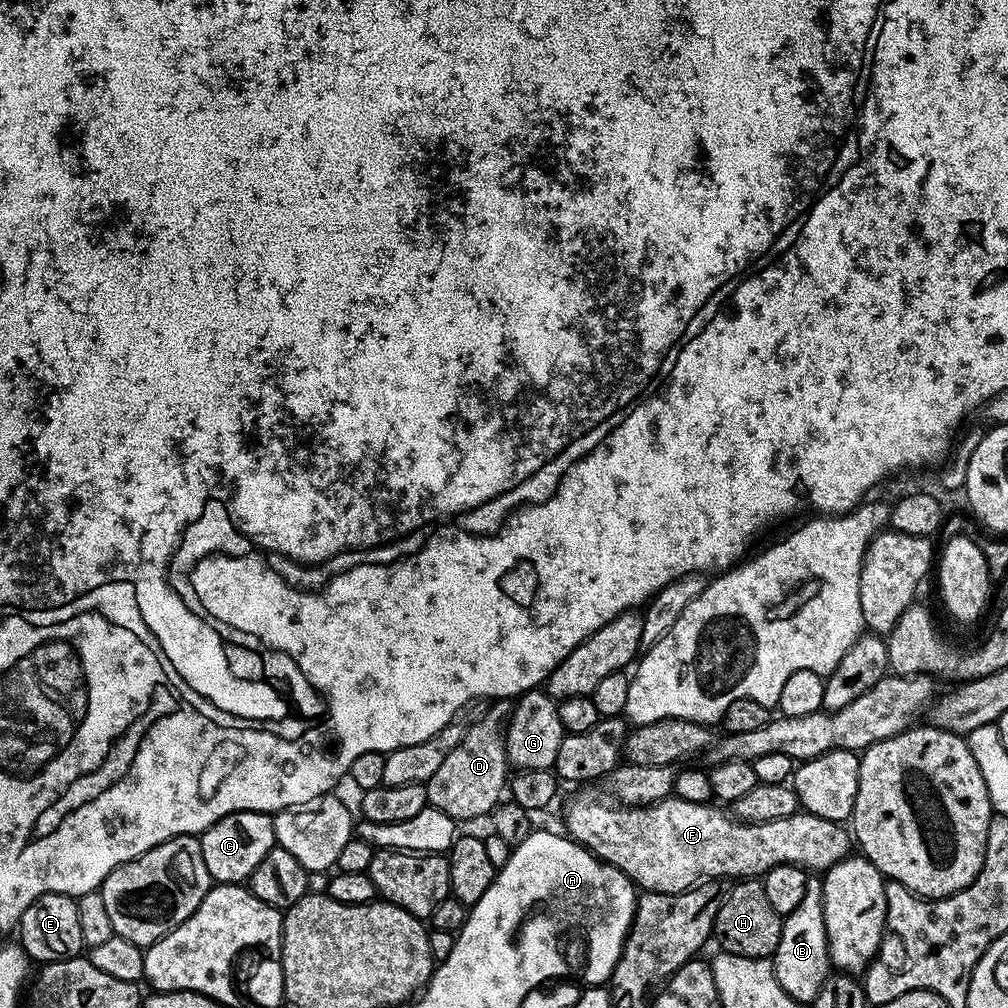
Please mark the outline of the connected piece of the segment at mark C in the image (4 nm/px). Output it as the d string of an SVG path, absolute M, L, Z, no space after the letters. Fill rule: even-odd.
M235 812L223 816L218 822L211 824L205 832L199 833L198 839L202 846L202 859L206 862L206 870L212 875L213 881L221 884L240 884L247 881L248 876L270 854L272 848L277 847L276 831L272 825L273 817L266 812Z

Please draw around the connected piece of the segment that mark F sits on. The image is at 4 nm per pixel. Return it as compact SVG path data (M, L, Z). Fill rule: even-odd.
M588 796L570 801L564 812L567 835L577 844L583 844L592 855L599 856L605 864L613 864L625 872L644 892L685 892L705 878L760 878L779 864L796 864L809 873L823 874L838 861L845 860L854 848L853 837L843 823L818 818L803 810L797 810L790 818L778 818L774 822L745 824L726 814L723 807L712 808L711 803L699 804L669 798L643 806L612 804L591 800Z

